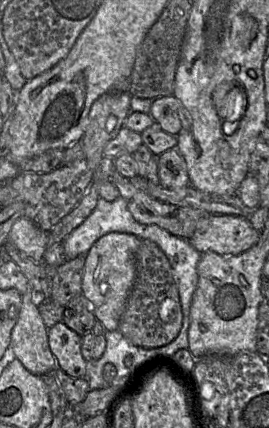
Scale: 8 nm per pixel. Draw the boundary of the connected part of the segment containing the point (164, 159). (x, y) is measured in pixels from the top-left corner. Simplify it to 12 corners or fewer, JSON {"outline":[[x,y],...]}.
{"outline":[[177,149],[158,157],[165,189],[189,185],[186,163]]}

